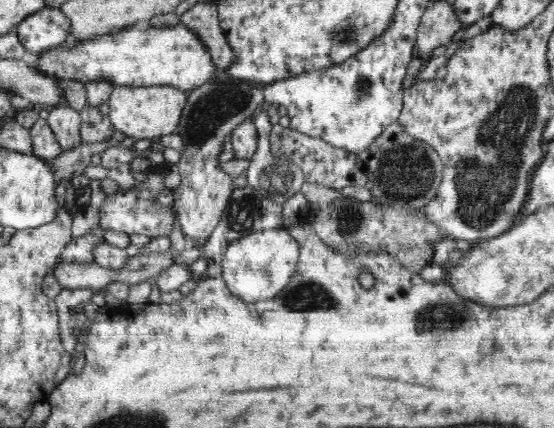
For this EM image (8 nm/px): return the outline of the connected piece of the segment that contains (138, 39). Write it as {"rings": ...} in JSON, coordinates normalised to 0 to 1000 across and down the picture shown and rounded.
{"rings":[[[327,51],[296,65],[244,58],[153,91],[137,105],[110,100],[69,129],[65,145],[74,171],[150,199],[190,185],[206,203],[309,201],[336,213],[363,206],[392,185],[392,161],[361,82]]]}

